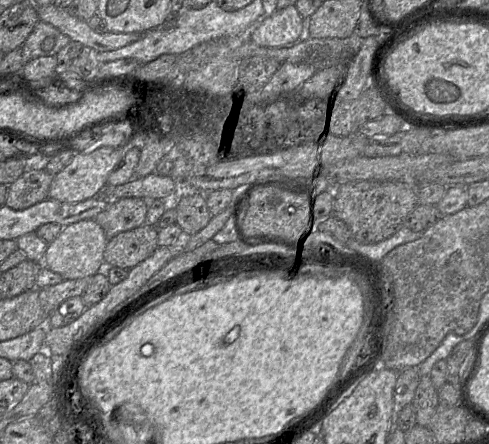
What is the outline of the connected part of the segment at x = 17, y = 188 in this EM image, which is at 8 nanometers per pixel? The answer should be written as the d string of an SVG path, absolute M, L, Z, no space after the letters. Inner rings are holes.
M32 165L12 184L8 186L5 205L21 211L48 198L54 176L43 165Z

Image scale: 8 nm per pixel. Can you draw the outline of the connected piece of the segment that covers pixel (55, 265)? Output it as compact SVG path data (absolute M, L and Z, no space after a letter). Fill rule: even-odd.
M81 220L63 227L58 237L48 244L43 266L62 276L63 280L92 277L105 271L104 251L107 237L102 227L94 220Z

